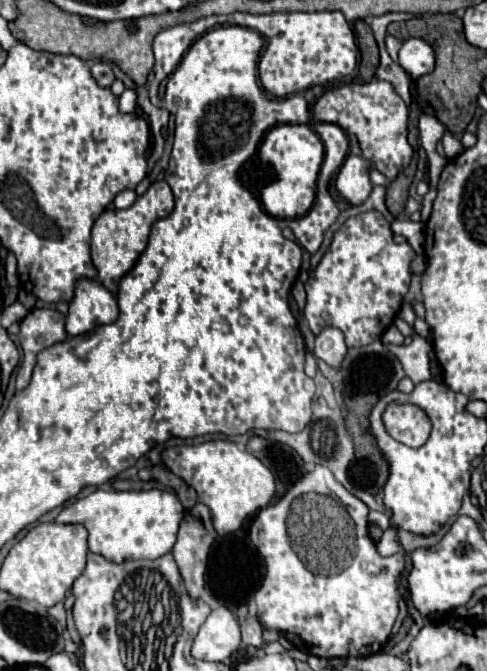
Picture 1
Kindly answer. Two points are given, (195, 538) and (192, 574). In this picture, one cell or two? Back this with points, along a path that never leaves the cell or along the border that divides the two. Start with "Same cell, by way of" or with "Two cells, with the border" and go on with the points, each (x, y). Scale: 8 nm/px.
Same cell, by way of (197, 571)

